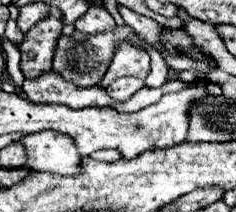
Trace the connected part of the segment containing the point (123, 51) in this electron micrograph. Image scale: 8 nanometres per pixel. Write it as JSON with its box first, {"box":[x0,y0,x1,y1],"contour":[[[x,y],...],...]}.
{"box":[98,40,150,88],"contour":[[[122,40],[112,56],[112,64],[108,66],[104,78],[98,82],[100,88],[108,88],[110,82],[122,76],[136,76],[146,78],[150,72],[150,56],[140,50],[138,46],[132,46],[128,40]]]}

